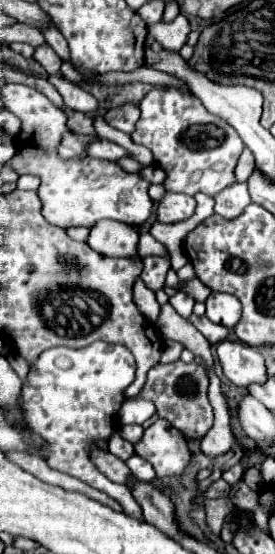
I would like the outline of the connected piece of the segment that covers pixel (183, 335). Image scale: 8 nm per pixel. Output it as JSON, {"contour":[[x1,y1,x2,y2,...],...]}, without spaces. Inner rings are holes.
{"contour":[[165,304,161,308,161,316,155,322,155,326,159,328,163,338,171,338,171,340,183,342,185,348,189,348,195,356,199,356,207,368,213,368,215,360,213,360,211,344,207,342,207,338,203,338,201,332,191,322,179,318,177,312,169,304]]}

